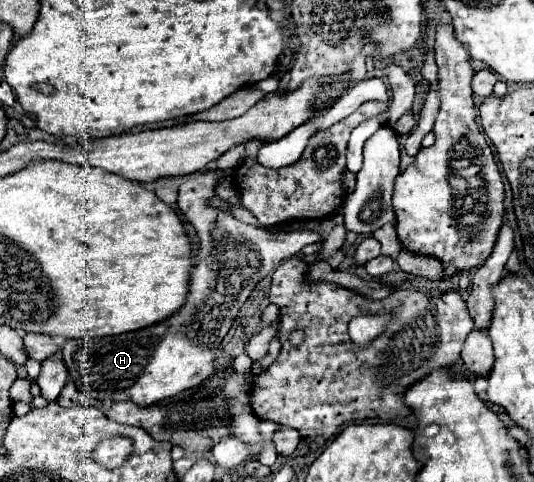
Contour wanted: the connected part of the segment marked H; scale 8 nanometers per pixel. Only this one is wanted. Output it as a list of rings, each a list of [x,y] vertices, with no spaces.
[[[198,171],[184,179],[178,193],[178,209],[196,229],[200,249],[190,273],[186,303],[168,319],[112,337],[100,339],[68,339],[62,345],[62,359],[70,379],[78,391],[100,401],[134,401],[136,405],[152,405],[172,397],[188,387],[200,385],[214,373],[212,361],[226,337],[240,307],[250,297],[258,281],[262,281],[284,259],[294,257],[304,245],[318,243],[320,235],[310,231],[266,231],[246,225],[228,211],[210,205],[226,171]]]

